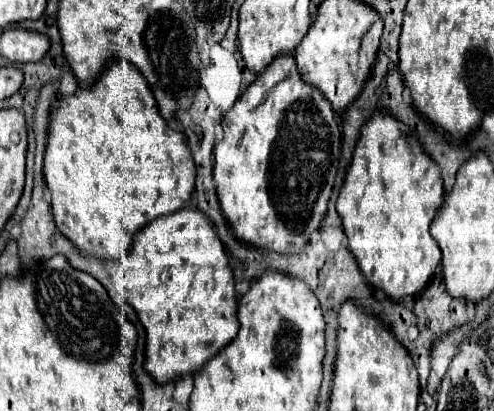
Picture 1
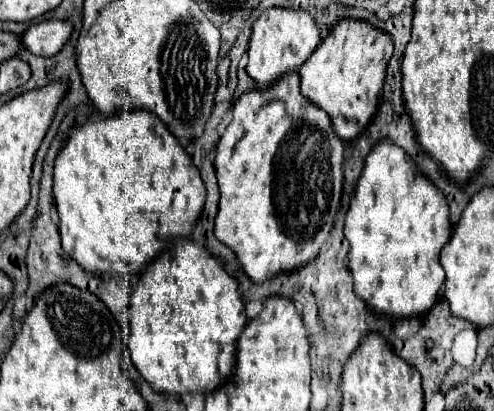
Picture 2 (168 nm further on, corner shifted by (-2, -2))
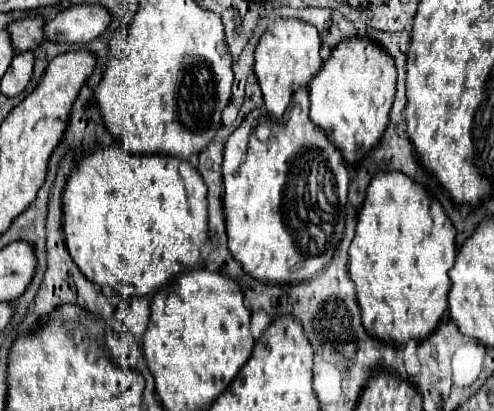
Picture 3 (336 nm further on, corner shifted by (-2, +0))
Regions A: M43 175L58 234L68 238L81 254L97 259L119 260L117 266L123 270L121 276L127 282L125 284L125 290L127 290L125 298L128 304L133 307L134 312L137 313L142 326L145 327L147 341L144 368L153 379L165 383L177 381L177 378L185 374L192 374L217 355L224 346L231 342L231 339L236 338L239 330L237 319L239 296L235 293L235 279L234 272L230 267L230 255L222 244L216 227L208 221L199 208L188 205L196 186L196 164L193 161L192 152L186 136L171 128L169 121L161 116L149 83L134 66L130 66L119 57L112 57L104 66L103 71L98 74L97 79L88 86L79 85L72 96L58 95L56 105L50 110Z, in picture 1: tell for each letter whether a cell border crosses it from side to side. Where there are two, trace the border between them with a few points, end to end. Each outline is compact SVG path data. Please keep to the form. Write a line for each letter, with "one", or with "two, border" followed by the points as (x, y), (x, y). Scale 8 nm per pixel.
A: two, border (187, 205), (149, 221), (133, 236), (127, 252), (119, 260)

